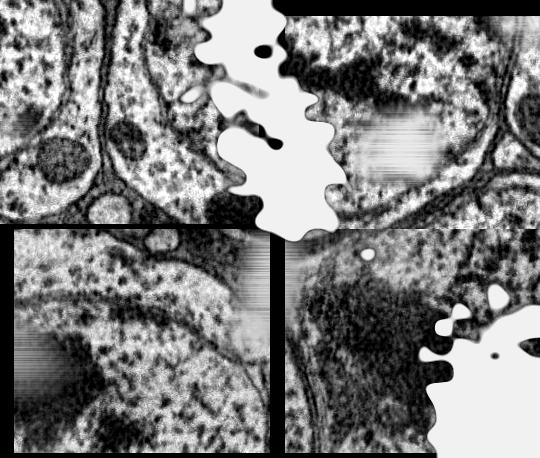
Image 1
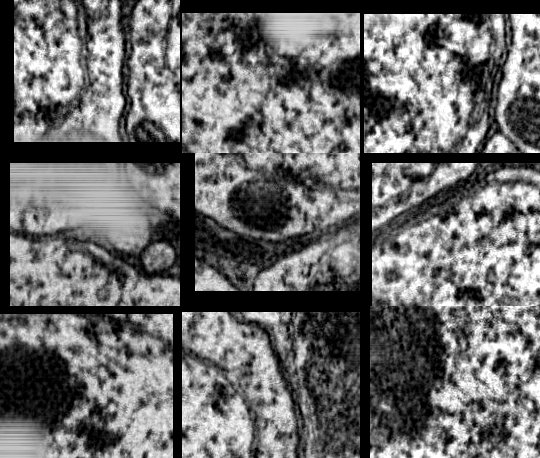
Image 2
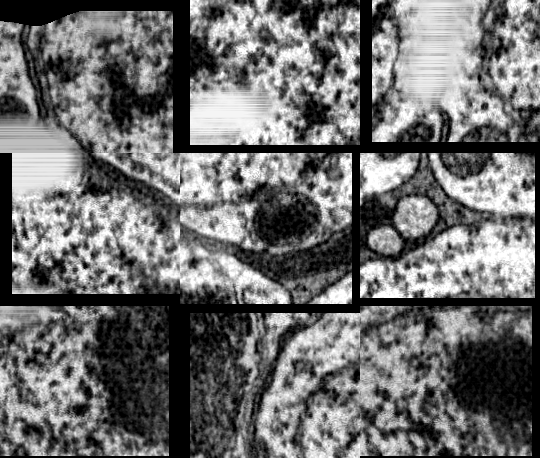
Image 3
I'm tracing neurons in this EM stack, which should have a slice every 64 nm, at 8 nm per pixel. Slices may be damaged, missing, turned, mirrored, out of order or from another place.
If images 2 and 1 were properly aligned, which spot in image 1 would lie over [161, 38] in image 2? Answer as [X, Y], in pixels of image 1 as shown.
[137, 44]

